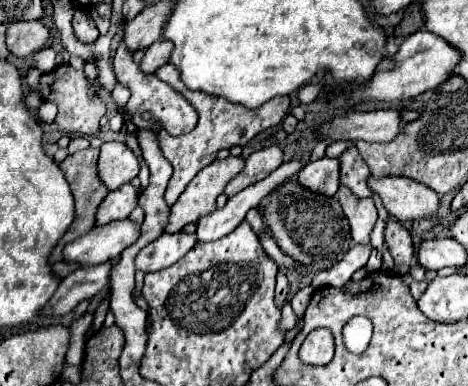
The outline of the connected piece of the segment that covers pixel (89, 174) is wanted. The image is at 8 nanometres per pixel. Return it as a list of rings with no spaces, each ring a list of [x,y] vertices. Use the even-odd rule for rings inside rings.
[[[86,148],[86,150],[80,150],[80,152],[76,152],[76,154],[66,156],[66,160],[60,164],[60,168],[64,170],[66,180],[68,180],[68,184],[70,184],[70,188],[72,188],[74,200],[76,200],[76,218],[74,218],[72,226],[68,228],[68,232],[64,234],[64,238],[60,240],[60,244],[52,250],[50,264],[62,260],[62,250],[64,250],[66,244],[70,244],[70,242],[74,242],[76,238],[88,234],[88,232],[96,226],[96,210],[98,210],[98,206],[102,204],[102,200],[106,198],[106,194],[110,192],[110,190],[104,186],[104,182],[100,180],[100,176],[98,176],[98,154],[100,154],[98,148],[94,148],[94,150],[92,150],[92,148]]]

